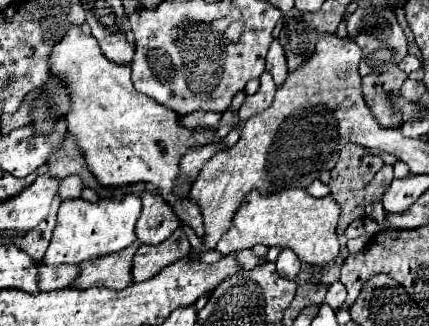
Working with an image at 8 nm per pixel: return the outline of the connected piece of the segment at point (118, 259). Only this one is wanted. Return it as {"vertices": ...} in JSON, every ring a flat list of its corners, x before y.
{"vertices":[[134,241,130,249,122,249,122,253,112,253,110,257,92,257,90,261,82,261,80,275,72,281,74,289,88,287,106,287,106,289,126,289,130,283,130,257,134,257,134,249,140,245]]}

